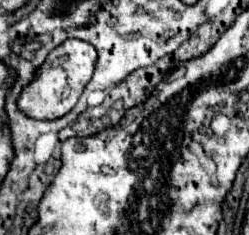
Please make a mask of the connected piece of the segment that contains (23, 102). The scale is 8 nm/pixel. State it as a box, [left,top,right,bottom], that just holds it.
[19,39,97,119]

